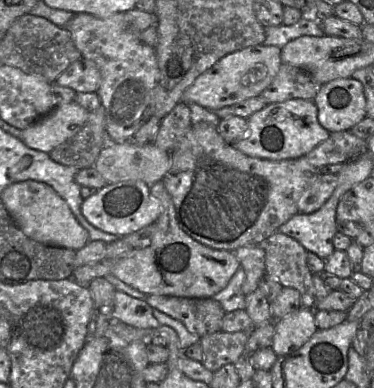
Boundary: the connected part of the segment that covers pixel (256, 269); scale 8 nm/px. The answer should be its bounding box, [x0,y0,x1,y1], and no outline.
[233,245,266,296]

